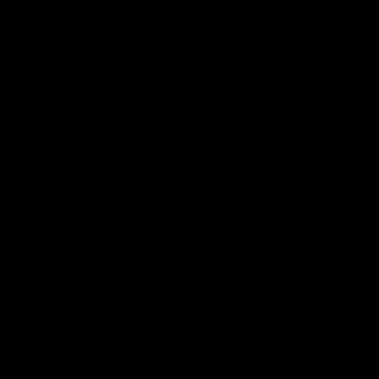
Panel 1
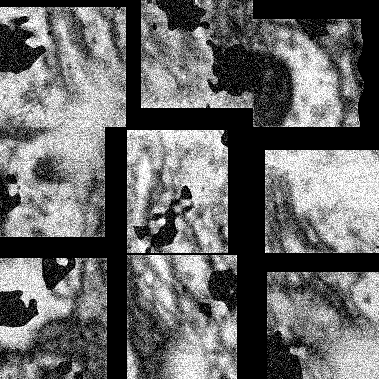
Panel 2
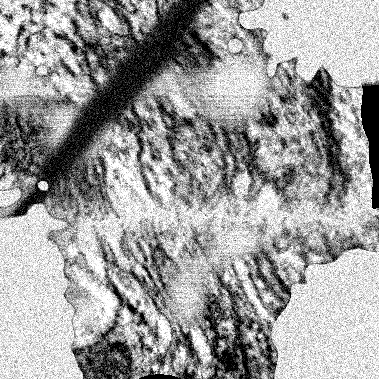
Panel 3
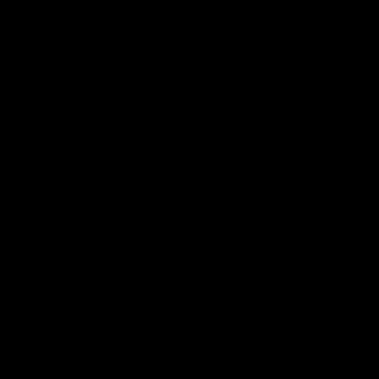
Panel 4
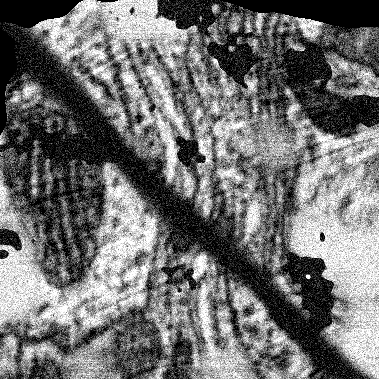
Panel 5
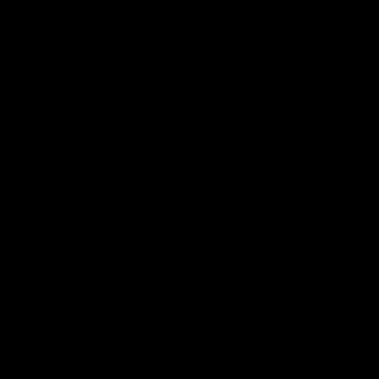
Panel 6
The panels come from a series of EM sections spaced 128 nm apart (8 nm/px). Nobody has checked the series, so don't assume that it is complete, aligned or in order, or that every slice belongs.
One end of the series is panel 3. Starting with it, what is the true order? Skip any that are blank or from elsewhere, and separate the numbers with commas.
3, 5, 2

